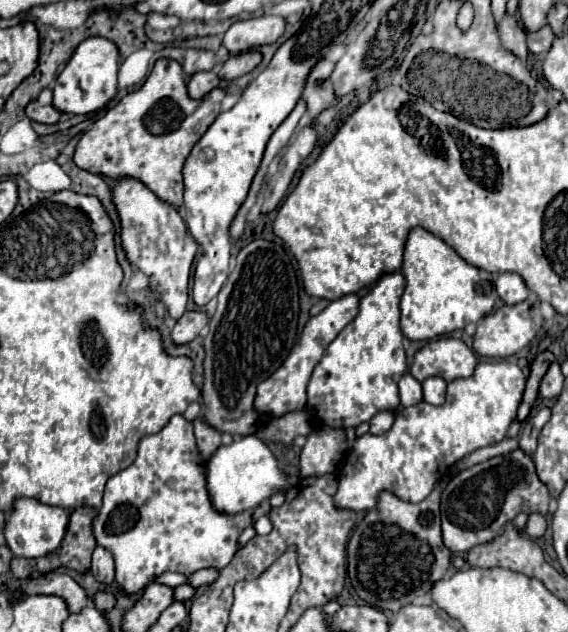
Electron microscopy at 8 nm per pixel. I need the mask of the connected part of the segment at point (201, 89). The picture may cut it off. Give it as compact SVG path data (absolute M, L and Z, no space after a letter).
M199 71L197 75L191 75L187 89L189 89L189 95L191 95L193 99L201 99L201 97L205 97L211 89L219 87L219 83L221 83L221 79L219 79L217 73L213 73L213 71Z

